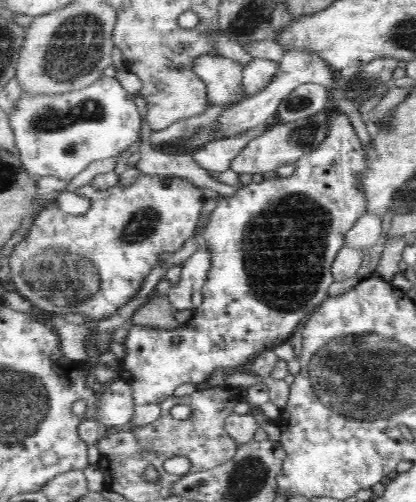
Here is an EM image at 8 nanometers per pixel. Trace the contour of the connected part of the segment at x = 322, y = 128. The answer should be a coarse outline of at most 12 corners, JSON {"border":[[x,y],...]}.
{"border":[[330,106],[270,123],[231,162],[239,175],[296,164],[328,136]]}

